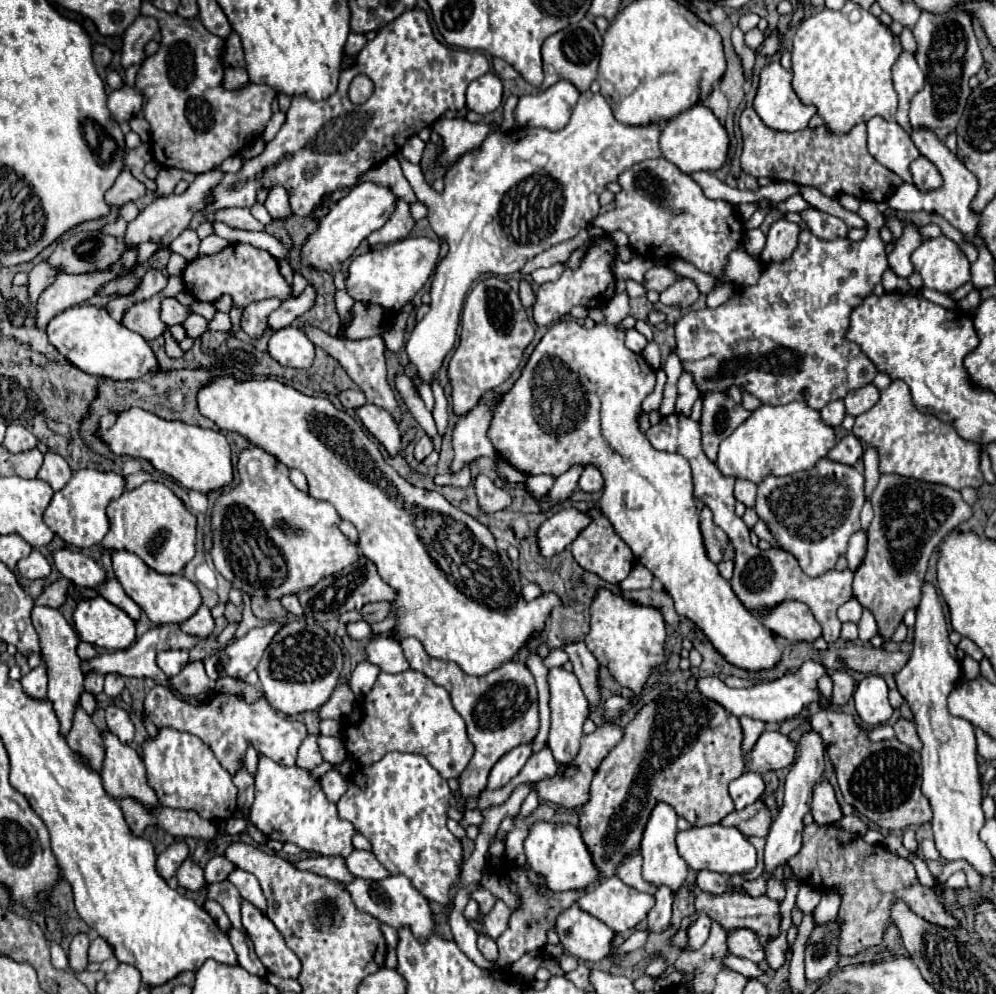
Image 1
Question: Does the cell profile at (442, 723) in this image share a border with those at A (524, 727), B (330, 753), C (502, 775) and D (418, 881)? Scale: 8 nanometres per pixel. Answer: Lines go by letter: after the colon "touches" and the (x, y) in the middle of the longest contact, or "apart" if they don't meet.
A: touches (456, 713)
B: touches (345, 748)
C: apart
D: touches (409, 752)

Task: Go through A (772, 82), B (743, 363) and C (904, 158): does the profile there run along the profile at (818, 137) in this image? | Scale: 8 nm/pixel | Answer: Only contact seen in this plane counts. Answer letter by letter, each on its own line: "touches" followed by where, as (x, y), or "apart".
A: touches (772, 127)
B: touches (869, 199)
C: touches (876, 159)

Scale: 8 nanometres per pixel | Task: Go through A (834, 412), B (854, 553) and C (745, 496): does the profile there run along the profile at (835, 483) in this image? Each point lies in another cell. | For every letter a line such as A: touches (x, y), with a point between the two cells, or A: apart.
A: apart
B: touches (849, 539)
C: touches (755, 497)

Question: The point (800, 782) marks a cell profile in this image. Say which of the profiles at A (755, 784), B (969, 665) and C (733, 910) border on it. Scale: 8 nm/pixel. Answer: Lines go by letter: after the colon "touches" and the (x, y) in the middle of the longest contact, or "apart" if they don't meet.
A: apart
B: apart
C: touches (751, 895)

